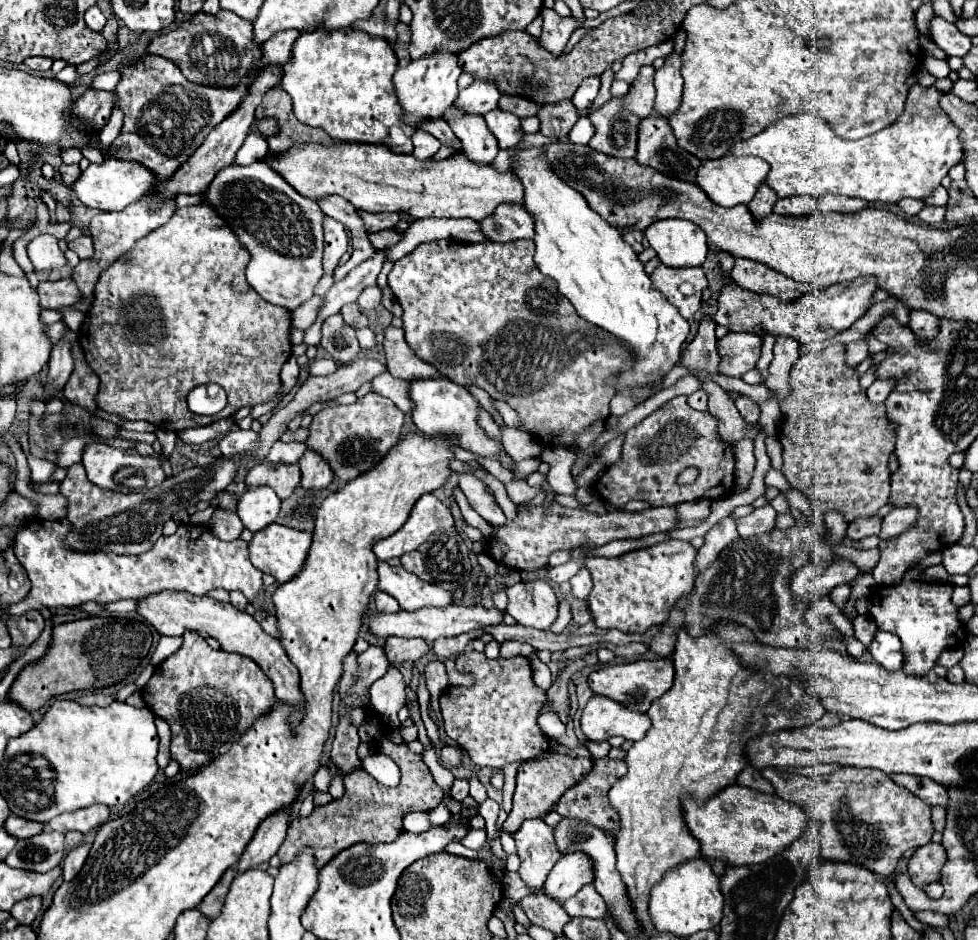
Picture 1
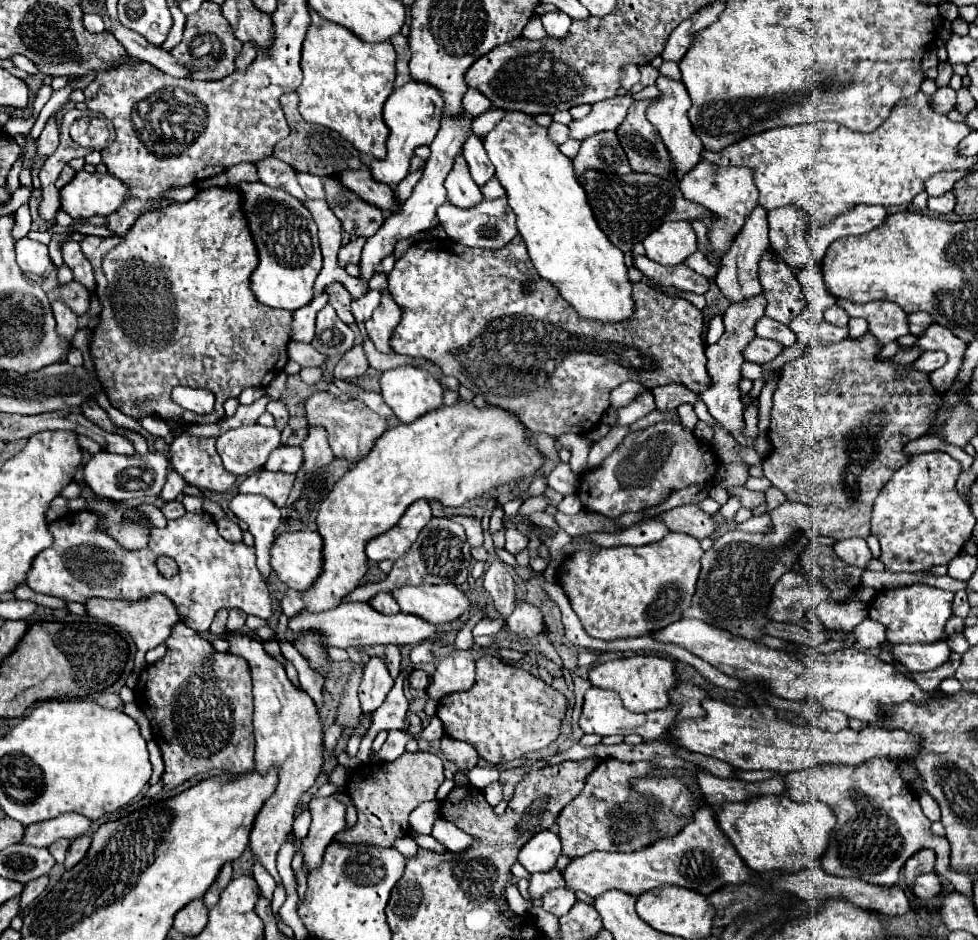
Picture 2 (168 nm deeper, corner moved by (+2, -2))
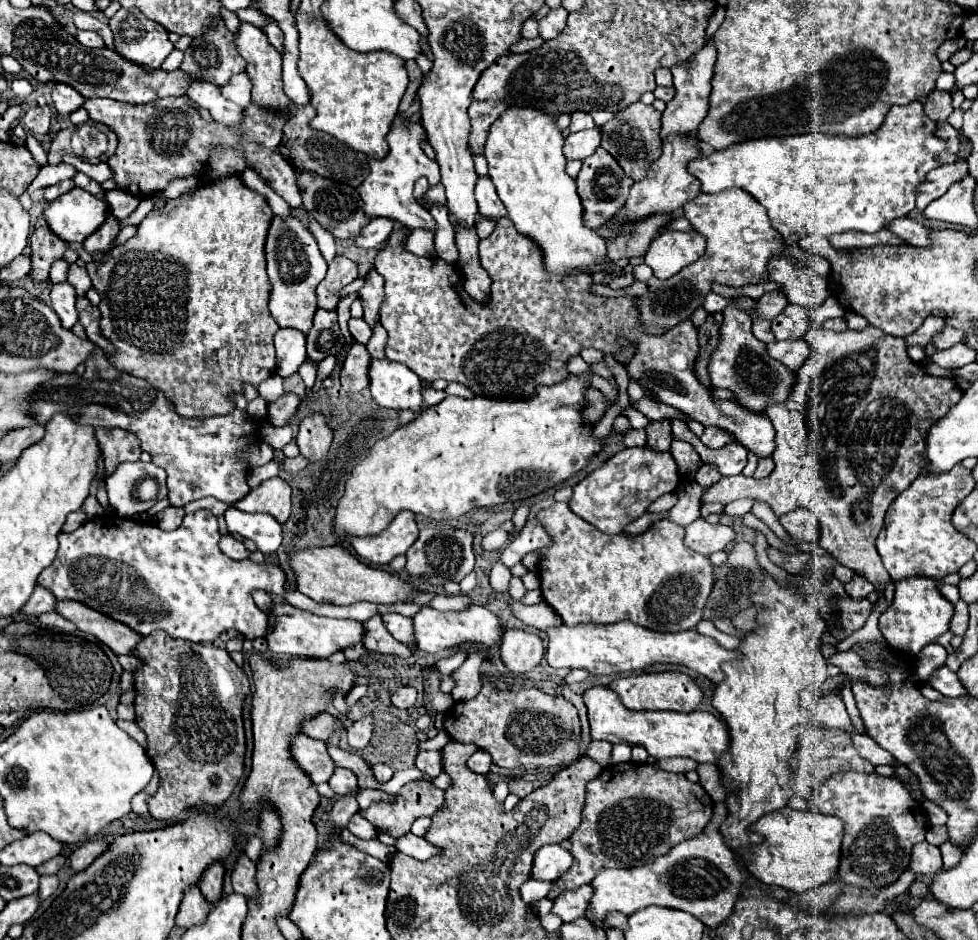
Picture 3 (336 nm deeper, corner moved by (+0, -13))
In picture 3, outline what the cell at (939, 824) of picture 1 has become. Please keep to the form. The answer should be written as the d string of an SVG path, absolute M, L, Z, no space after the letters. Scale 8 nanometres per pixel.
M925 801L923 807L925 807L925 811L927 811L927 819L929 819L931 825L945 825L945 823L947 823L947 815L945 815L945 811L943 811L941 807L937 807L937 805L931 803L931 801Z

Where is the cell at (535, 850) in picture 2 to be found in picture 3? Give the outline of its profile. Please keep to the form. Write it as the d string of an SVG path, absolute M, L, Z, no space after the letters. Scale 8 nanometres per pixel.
M545 845L535 853L533 863L533 879L553 881L559 879L573 863L573 855L561 845Z

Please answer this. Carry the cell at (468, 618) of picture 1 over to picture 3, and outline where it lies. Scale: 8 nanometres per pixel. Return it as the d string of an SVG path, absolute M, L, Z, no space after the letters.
M273 601L273 625L265 633L267 645L277 655L291 655L291 657L311 657L311 659L325 659L335 651L341 651L353 643L361 643L363 627L359 621L351 619L329 619L299 607L289 605L287 601Z

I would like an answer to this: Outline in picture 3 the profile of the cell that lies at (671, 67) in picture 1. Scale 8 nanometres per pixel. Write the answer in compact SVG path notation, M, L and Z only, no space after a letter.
M681 135L681 137L669 137L663 143L663 155L653 163L653 167L649 167L647 177L643 181L637 181L631 187L631 193L625 201L625 213L623 217L619 217L615 221L615 225L601 225L597 227L597 233L601 235L601 239L617 239L619 229L627 223L639 223L643 219L647 219L649 215L669 215L675 213L677 209L681 209L689 199L695 199L701 193L701 185L697 183L697 179L687 171L687 163L701 157L701 151L697 147L693 147L695 143L689 139L691 135Z

